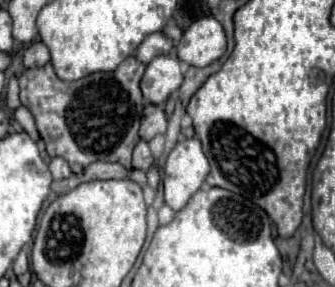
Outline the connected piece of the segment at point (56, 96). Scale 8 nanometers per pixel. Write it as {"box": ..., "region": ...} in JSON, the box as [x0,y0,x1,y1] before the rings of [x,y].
{"box":[19,56,145,174],"region":[[[133,56],[125,58],[113,72],[97,72],[71,84],[57,78],[51,64],[25,70],[19,76],[21,104],[35,116],[47,154],[65,158],[75,174],[97,160],[119,162],[131,170],[131,154],[141,140],[137,130],[145,108],[139,90],[143,72],[145,66]]]}

